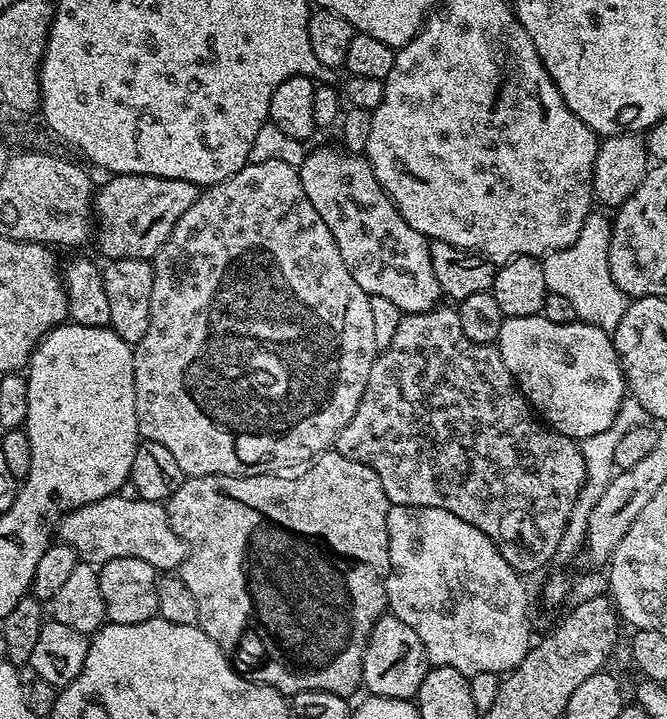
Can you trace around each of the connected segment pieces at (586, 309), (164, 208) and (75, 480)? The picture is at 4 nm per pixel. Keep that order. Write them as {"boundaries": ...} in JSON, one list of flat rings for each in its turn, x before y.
{"boundaries":[[[599,211,588,213,586,222,582,222,582,230,578,230,578,238,574,238,570,246,548,253,542,263,548,291,562,294,562,298,574,305,577,321,593,324,611,334,616,331,618,322,622,322,622,314,626,314,630,298,618,290,618,286,614,286,614,278,610,278,612,221,607,215,603,216,603,211]],[[113,175,108,178,104,185,97,187,94,192,94,244,104,255,105,261,121,260,122,258,138,258,139,260,151,261,153,256,170,238,170,230,178,226,178,218,194,206,198,195,197,185,179,180,178,178,162,178,161,176,129,176]],[[65,322,51,328,40,346,34,350,32,361,26,369,28,377,28,393,30,394,30,410,26,431,30,438,30,474,16,489,16,496,22,504,36,504,38,512,46,518,59,518,76,508,86,506,88,502,98,502,107,496,117,495,121,491,120,484,127,485,130,480,129,463,134,458,134,450,138,443,136,431,136,391,134,390,134,366,130,362,130,346,118,338,111,330,97,330,94,326,82,326]]]}

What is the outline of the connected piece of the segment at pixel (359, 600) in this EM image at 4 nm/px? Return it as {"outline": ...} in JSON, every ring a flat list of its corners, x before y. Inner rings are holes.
{"outline":[[329,450,311,461,299,474,269,474,267,476,190,476,166,502,170,526,188,548,188,557,178,569,182,582,198,602,198,627,227,655,237,669,247,670,258,684,269,684,279,692,295,694,306,690,326,690,352,698,364,683,364,655,370,634,388,606,386,580,390,570,388,549,389,503,378,474,354,458]]}

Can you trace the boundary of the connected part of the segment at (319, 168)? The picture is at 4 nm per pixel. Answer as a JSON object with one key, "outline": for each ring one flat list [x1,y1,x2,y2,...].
{"outline":[[337,148,309,151,298,171,306,198,310,198,314,210,318,210,322,222,330,226,330,234,334,234,334,242,338,246,338,254,342,254,342,262,346,262,346,270,354,274,354,282,358,282,358,286,362,286,368,296,387,298,394,302,394,306,398,306,402,314,428,312,437,307,441,303,442,293,438,278,434,278,434,266,430,266,428,237,411,228,406,218,402,218,395,202,384,193,384,187,374,178,374,170,363,155]]}

